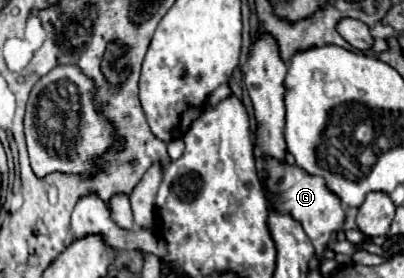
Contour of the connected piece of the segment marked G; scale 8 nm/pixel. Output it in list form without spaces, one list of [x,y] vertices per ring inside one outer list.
[[[268,160],[268,178],[264,182],[268,188],[268,196],[272,200],[272,206],[278,212],[288,212],[292,214],[298,222],[302,222],[304,232],[310,236],[318,258],[324,252],[324,246],[330,242],[332,234],[342,228],[344,222],[344,208],[338,204],[336,196],[330,196],[326,192],[326,186],[318,176],[306,176],[298,166],[288,166],[288,164],[278,164],[276,160]]]

